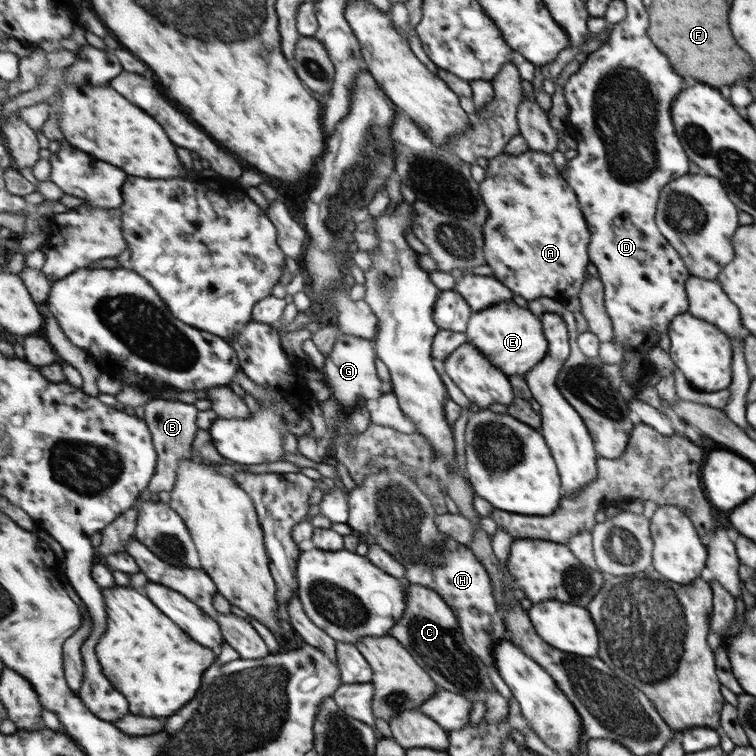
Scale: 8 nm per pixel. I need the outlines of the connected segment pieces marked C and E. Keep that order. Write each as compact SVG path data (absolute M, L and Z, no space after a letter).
M405 584L406 610L401 619L389 630L389 636L396 638L415 662L429 674L437 687L454 694L459 694L471 703L485 701L489 691L495 691L485 671L485 665L475 658L466 642L461 640L460 628L456 616L439 595L433 590L418 584Z
M512 300L473 311L464 333L467 343L475 346L499 371L508 376L526 376L546 356L549 349L540 317L531 314L527 308L519 308Z

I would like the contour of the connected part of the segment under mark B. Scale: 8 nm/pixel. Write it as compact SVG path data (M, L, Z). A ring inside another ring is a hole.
M152 398L145 408L144 418L148 422L152 445L156 452L153 476L147 490L141 496L143 499L149 499L149 492L169 492L175 482L178 464L185 459L194 459L190 448L195 431L198 429L195 425L195 414L198 410L193 404L161 398Z

